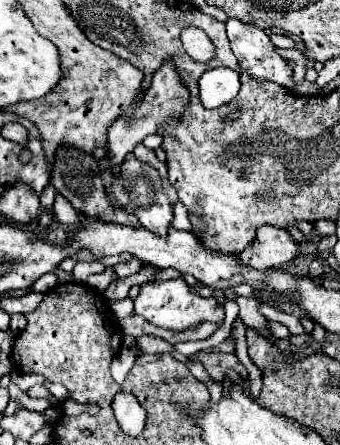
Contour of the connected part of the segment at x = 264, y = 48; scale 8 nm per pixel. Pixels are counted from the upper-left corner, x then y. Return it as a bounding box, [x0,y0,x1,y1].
[225,19,323,95]

